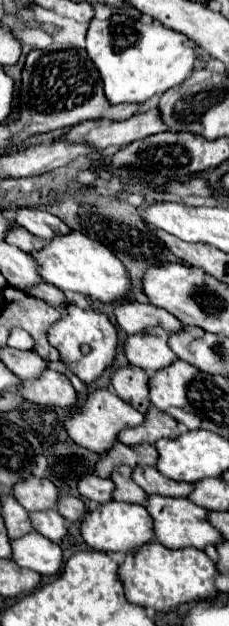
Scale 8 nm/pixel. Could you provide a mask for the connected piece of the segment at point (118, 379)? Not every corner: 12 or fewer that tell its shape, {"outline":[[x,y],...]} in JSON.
{"outline":[[117,368],[111,386],[141,414],[149,408],[149,376]]}

